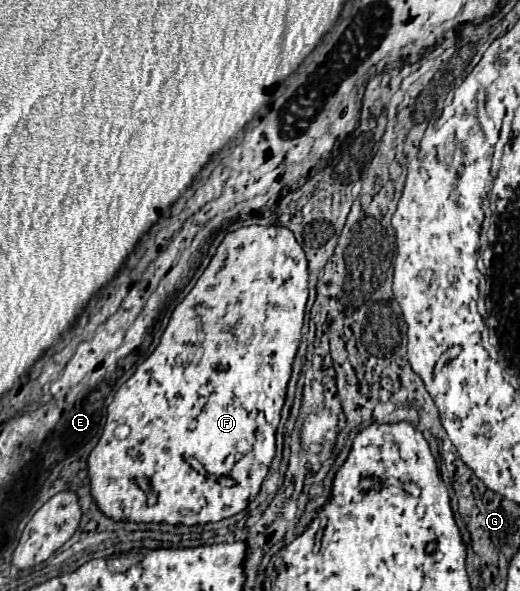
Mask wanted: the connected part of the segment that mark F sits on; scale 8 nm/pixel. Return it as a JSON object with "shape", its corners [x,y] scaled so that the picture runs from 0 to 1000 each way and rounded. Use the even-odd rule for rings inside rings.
{"shape":[[[481,381],[481,384],[462,384],[450,394],[438,394],[431,408],[423,411],[415,431],[408,435],[400,455],[388,462],[381,472],[377,486],[358,499],[358,506],[335,523],[327,547],[312,567],[308,584],[300,594],[262,624],[262,631],[223,662],[219,679],[208,689],[208,709],[200,719],[200,733],[177,766],[169,770],[169,800],[177,810],[177,844],[185,848],[188,861],[219,878],[219,882],[254,882],[254,885],[323,885],[323,888],[396,888],[396,885],[415,885],[423,878],[438,878],[462,865],[475,860],[485,841],[496,838],[508,807],[512,807],[519,783],[527,777],[527,733],[538,712],[538,695],[546,685],[550,672],[550,651],[558,641],[562,628],[562,611],[581,570],[581,543],[585,543],[585,519],[592,509],[592,448],[588,448],[588,431],[581,418],[569,411],[565,398],[558,387],[542,381],[523,381],[523,384],[504,384],[504,381]],[[196,750],[215,750],[215,753],[235,753],[250,756],[246,777],[219,777],[219,770],[204,770],[196,763]],[[277,807],[300,831],[300,854],[285,858],[281,854],[281,838],[277,831],[262,821],[258,810]]]}

